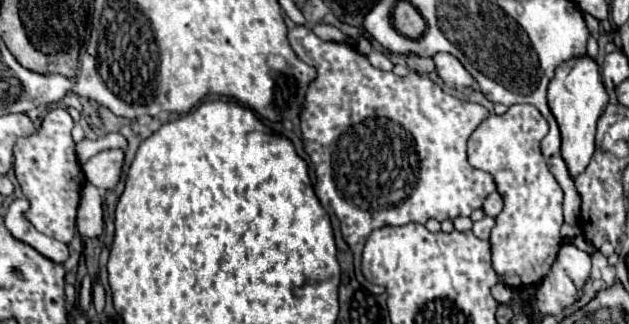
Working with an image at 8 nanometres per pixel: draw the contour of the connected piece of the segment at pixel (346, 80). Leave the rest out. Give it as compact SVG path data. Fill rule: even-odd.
M306 26L292 28L288 40L296 56L318 70L316 80L308 88L304 112L300 116L304 148L316 170L316 198L340 220L342 236L354 254L356 280L372 294L382 294L384 288L366 282L360 272L362 246L372 230L382 226L404 226L408 222L426 224L430 218L442 222L470 216L472 210L482 206L486 194L496 190L490 174L474 170L466 158L468 136L490 116L490 112L480 104L462 102L446 94L438 84L416 72L396 76L394 72L378 70L366 56L348 44L324 42Z

